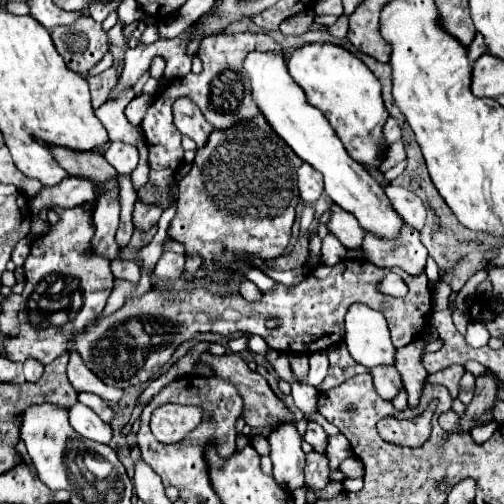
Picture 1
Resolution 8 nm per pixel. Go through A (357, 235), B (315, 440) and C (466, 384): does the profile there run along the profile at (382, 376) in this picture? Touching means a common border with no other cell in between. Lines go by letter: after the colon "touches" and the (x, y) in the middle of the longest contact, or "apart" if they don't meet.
A: apart
B: apart
C: apart

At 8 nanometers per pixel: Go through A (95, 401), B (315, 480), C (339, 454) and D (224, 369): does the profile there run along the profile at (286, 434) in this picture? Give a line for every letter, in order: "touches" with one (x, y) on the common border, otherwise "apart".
A: apart
B: touches (303, 469)
C: apart
D: touches (282, 423)

